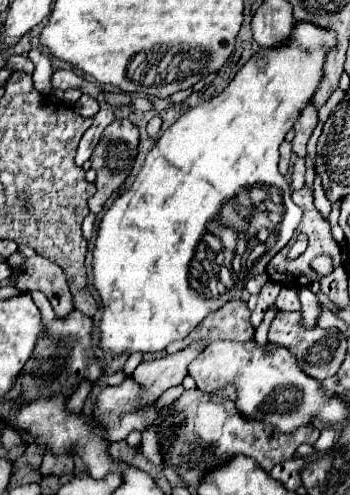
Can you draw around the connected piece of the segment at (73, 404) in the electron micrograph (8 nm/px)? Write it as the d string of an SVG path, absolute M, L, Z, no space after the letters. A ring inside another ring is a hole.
M84 382L82 386L78 386L78 390L72 394L72 398L66 402L66 408L68 408L68 412L82 412L82 408L84 408L84 400L86 400L86 396L88 396L88 392L90 392L90 382Z

